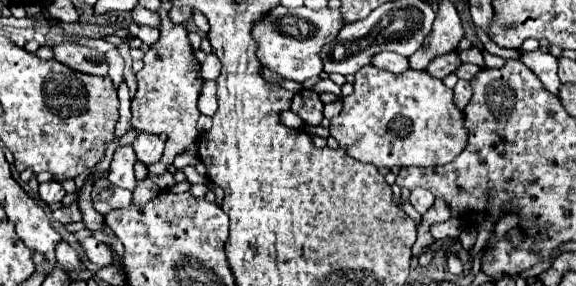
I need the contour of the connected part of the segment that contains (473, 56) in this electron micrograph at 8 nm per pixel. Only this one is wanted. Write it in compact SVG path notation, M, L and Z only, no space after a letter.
M470 47L470 49L466 49L466 51L460 51L460 49L458 49L458 55L462 57L462 63L474 63L474 65L484 67L482 51L480 51L480 49L476 49L476 47Z

